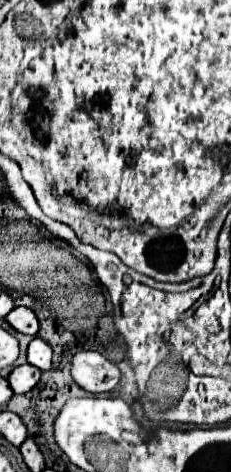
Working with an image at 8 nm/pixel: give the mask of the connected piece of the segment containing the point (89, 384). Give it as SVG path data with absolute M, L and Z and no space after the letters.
M77 352L73 356L71 374L83 390L93 394L111 392L121 380L119 368L99 352Z

